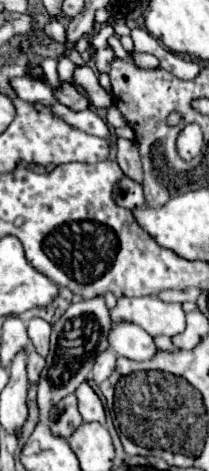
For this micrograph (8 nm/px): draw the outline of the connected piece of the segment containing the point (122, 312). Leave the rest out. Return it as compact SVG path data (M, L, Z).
M122 296L118 298L118 304L110 310L110 318L114 324L118 324L120 320L124 322L132 322L138 324L140 328L144 328L150 336L176 336L184 330L184 312L180 304L166 304L158 298L128 298Z

